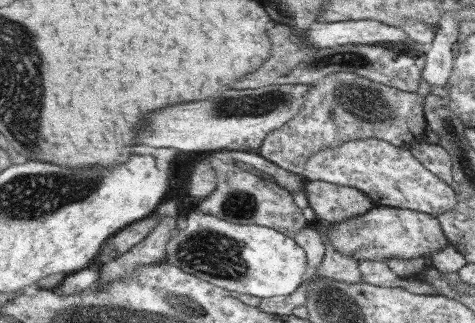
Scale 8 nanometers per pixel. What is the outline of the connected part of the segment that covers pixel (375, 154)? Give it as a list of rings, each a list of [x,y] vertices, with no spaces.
[[[357,138],[341,142],[341,146],[321,148],[307,158],[301,176],[305,178],[305,182],[327,182],[345,188],[357,188],[357,192],[373,200],[373,208],[391,204],[393,208],[415,210],[433,216],[447,212],[457,204],[455,190],[449,188],[449,184],[437,178],[433,172],[423,168],[423,164],[419,164],[407,152],[407,148],[397,148],[377,138]]]

